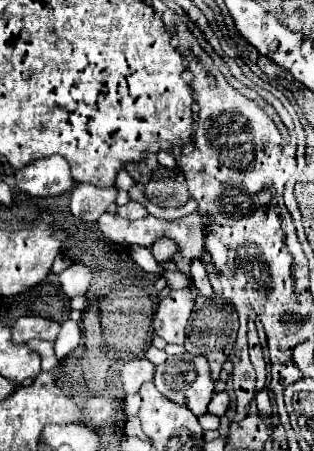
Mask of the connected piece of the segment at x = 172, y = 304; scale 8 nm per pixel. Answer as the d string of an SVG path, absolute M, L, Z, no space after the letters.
M198 288L190 290L172 290L168 298L158 304L154 314L154 332L172 344L184 344L184 328L190 312L194 310L194 300L198 296Z

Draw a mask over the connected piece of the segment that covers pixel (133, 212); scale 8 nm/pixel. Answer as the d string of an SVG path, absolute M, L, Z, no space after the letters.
M130 200L130 204L118 206L116 208L116 214L122 216L122 218L128 218L128 220L140 220L140 218L146 218L148 216L148 210L146 210L144 204L140 204L136 200Z

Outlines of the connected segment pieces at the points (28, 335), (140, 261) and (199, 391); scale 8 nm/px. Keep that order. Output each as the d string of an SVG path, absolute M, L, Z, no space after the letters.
M22 316L16 320L16 324L12 326L12 340L14 342L28 342L32 338L38 340L56 340L56 334L60 330L60 324L50 320L50 318L42 318L42 316Z
M132 246L130 248L130 256L132 256L132 260L140 266L140 268L144 268L146 272L150 272L150 274L164 274L164 268L156 262L156 258L152 256L152 252L148 250L148 248L142 248L142 246Z
M184 352L176 362L164 362L156 366L154 386L170 400L186 404L196 416L206 412L206 406L214 394L214 380L204 356Z

